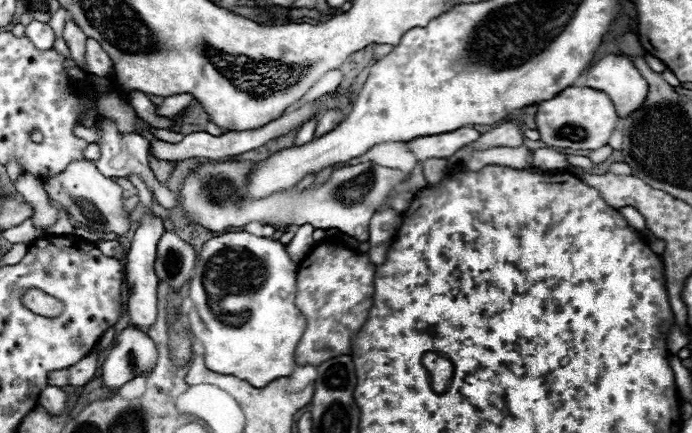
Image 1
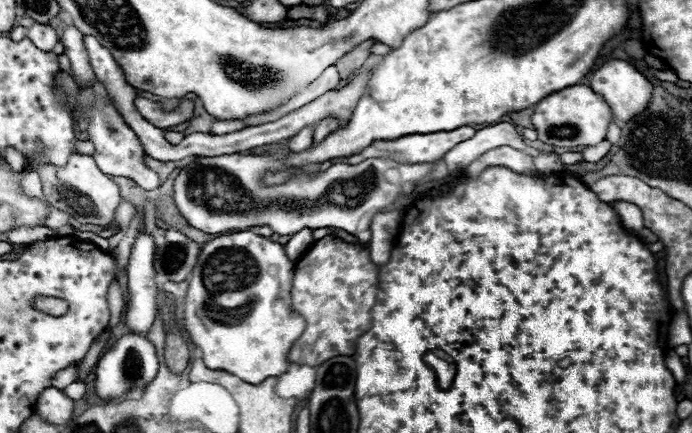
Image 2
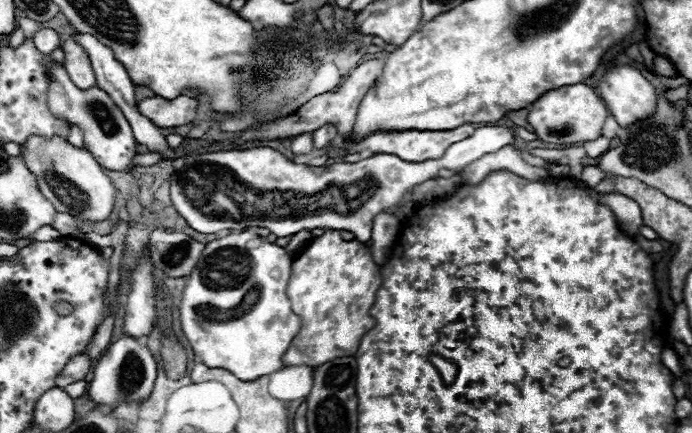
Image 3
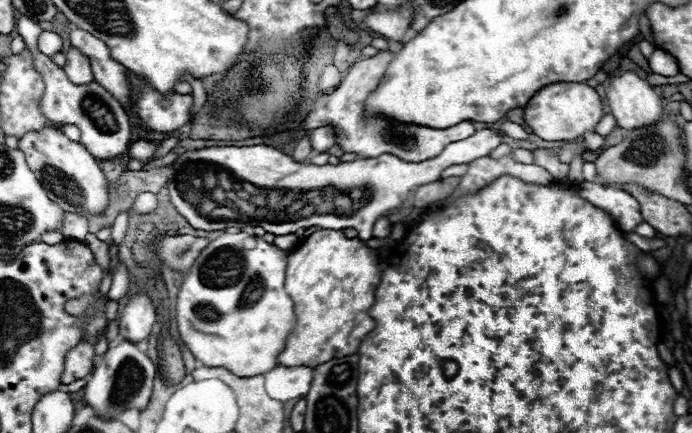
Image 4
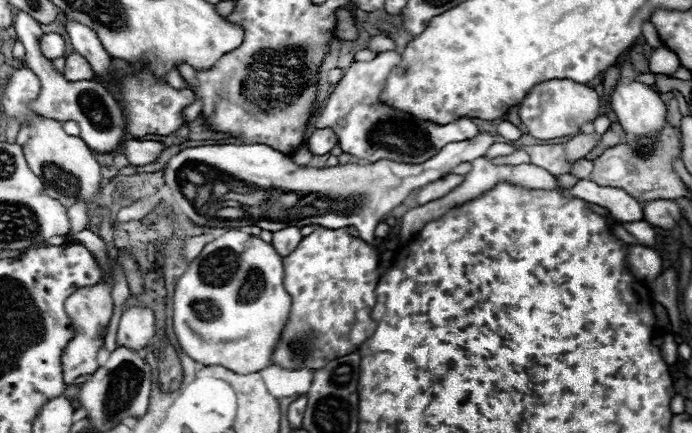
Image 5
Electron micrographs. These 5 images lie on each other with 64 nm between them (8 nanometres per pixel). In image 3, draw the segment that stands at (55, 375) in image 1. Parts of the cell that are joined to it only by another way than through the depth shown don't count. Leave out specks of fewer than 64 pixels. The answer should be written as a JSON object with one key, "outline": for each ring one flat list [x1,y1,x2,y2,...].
{"outline":[[84,350,82,354,76,354,70,358,70,362,64,366,64,370,60,372,60,376,56,378,56,384,60,388,76,382,76,380,82,380,86,378,86,374,90,372,90,366,92,366,92,360,88,356,88,350]]}

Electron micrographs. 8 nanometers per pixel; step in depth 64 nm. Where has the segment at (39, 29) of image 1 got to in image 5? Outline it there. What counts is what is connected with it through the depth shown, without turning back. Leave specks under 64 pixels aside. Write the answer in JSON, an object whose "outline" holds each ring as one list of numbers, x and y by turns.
{"outline":[[44,34,40,38,40,50,46,58,54,60,54,58,60,58,64,56,66,52,66,46,64,46,64,38,60,34]]}

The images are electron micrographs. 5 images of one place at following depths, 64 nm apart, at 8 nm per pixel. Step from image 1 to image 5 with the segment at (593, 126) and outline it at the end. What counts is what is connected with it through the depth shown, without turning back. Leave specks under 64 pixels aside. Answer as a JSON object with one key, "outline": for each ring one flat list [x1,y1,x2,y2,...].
{"outline":[[546,80,526,94,518,106,518,116,526,126,526,132,540,140,552,140,562,136,576,136,584,122,594,120,600,114,600,96,586,84,572,80]]}

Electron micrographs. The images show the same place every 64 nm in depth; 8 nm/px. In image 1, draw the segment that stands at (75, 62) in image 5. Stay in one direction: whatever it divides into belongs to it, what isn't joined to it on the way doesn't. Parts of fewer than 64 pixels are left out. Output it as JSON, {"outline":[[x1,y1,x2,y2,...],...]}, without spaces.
{"outline":[[72,20,66,22,66,26,64,26,64,40,66,40,68,48,70,48,70,58,76,62,76,66,78,66,80,70,86,72,86,66,84,66,86,34,84,34]]}

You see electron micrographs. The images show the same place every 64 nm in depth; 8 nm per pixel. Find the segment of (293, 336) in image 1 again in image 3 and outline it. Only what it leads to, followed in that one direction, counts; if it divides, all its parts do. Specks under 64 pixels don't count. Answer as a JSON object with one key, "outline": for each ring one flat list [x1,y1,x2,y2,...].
{"outline":[[246,230,228,234,206,244,182,292,180,312,184,318,192,318,194,322,198,322,198,326,206,332,206,346,192,346,192,350,196,350,196,356,200,356,200,360,208,368,224,368,240,380,256,380,284,368,282,354,288,350,292,338,300,330,300,318,292,312,292,302,286,296,290,264,292,258,284,248,270,244,266,238,260,238]]}

